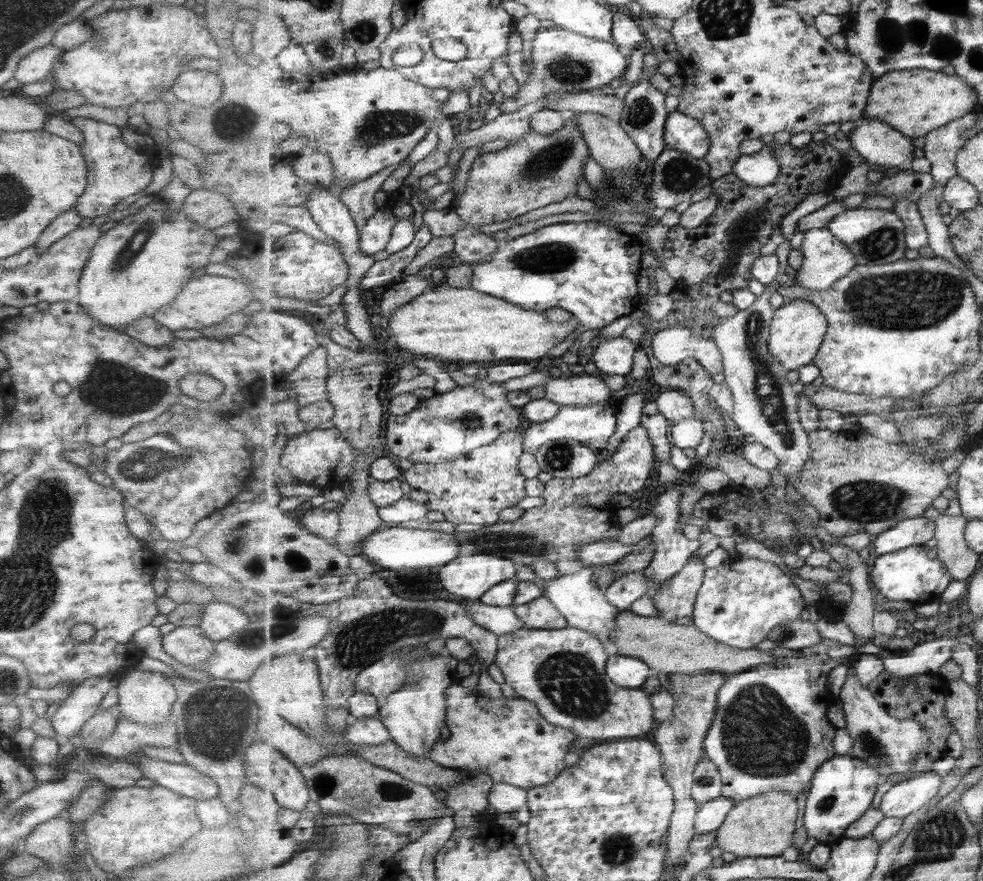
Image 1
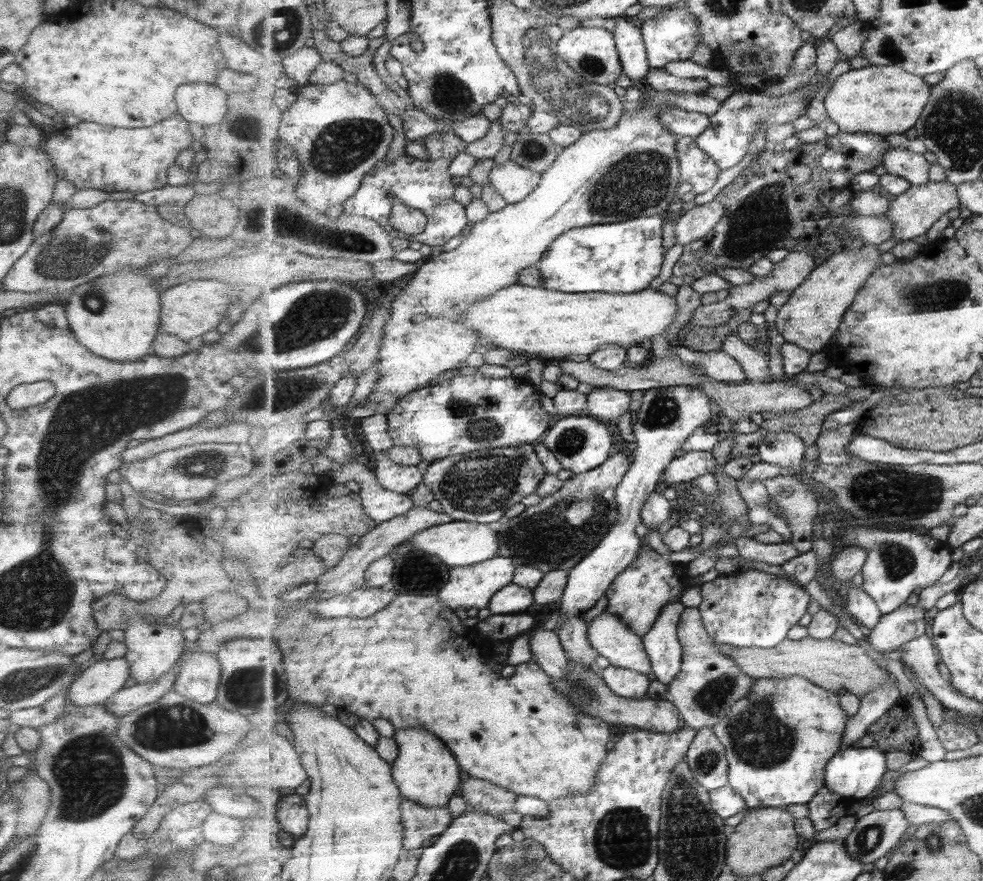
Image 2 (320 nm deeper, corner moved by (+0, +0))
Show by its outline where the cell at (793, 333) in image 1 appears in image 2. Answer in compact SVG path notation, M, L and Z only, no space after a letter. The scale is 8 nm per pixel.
M866 244L859 248L845 249L843 252L834 254L825 264L820 264L808 277L807 280L798 286L789 296L787 302L777 309L775 320L776 329L786 341L801 345L813 352L829 350L832 345L833 336L838 334L845 313L852 307L856 296L868 282L869 277L882 265L881 250L879 245Z

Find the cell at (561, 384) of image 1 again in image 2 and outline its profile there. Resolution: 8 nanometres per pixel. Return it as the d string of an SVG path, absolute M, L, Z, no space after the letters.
M594 387L588 394L587 410L577 415L589 415L609 423L630 412L629 404L631 404L629 391Z

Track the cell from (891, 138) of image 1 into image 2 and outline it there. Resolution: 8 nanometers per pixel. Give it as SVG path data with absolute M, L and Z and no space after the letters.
M902 147L889 149L883 166L887 173L905 178L912 186L929 183L929 170L932 164L922 154L913 153Z

